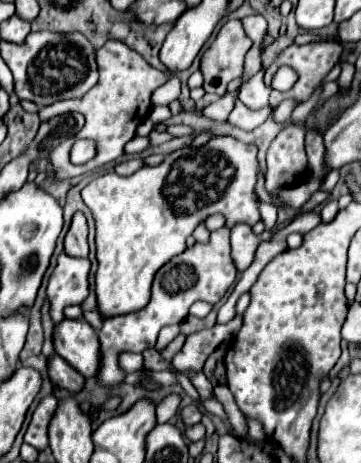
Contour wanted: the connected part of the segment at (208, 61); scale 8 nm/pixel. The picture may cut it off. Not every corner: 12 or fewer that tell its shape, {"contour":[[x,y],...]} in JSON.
{"contour":[[240,19],[222,25],[200,65],[206,93],[242,75],[248,41]]}

